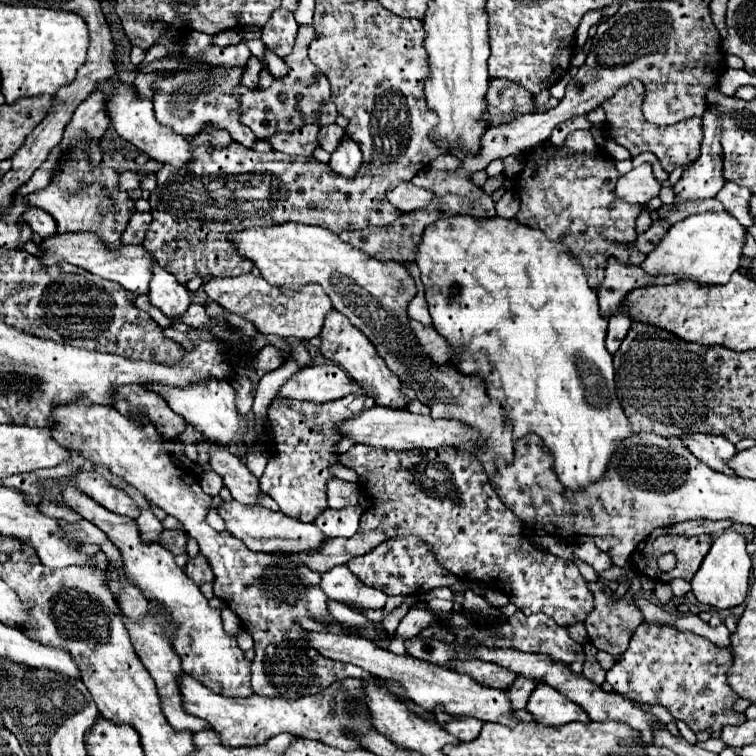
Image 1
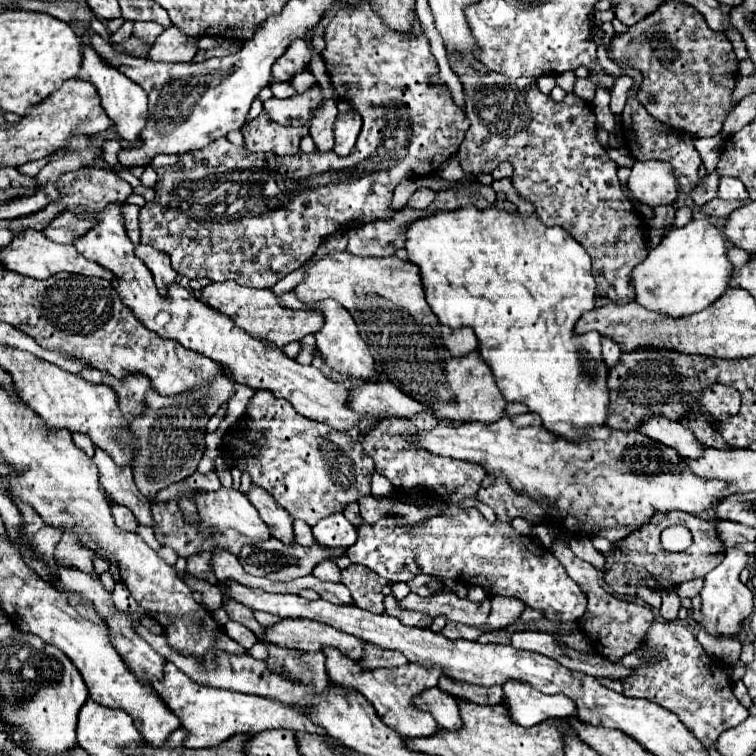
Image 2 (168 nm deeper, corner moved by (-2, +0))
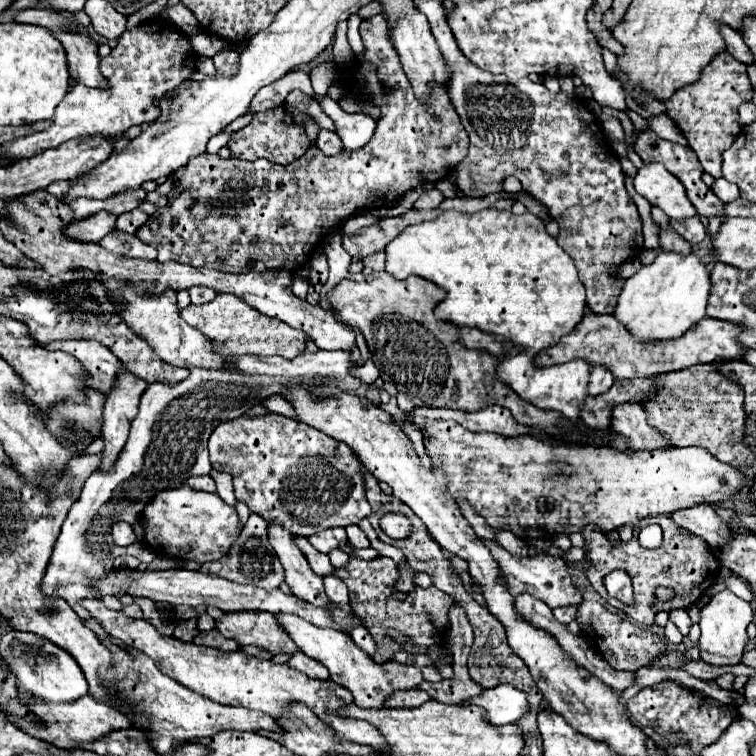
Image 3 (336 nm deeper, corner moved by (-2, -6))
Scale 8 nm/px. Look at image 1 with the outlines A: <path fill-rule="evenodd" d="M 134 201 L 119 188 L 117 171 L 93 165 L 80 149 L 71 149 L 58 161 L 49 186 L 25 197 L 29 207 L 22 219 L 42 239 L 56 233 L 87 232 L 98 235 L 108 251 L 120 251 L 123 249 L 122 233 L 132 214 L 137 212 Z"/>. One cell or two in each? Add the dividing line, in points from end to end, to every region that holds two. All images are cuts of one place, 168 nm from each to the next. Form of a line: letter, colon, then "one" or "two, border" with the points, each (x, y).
A: two, border (29, 207), (35, 206), (46, 211), (55, 221), (57, 232)

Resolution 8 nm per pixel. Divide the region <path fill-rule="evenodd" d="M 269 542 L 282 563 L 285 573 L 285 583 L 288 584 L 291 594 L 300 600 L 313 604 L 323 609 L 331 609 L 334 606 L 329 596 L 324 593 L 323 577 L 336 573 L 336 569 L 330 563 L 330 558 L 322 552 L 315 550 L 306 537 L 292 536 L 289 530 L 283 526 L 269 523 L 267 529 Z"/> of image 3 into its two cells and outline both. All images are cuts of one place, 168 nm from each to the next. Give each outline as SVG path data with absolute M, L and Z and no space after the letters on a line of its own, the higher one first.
M275 522L269 523L267 533L267 538L282 563L285 583L291 594L316 607L331 609L334 604L324 593L323 577L314 574L306 557L297 548L295 536Z
M297 536L295 537L295 542L297 548L299 548L300 552L306 557L314 574L324 577L337 572L334 566L332 566L332 563L330 563L330 558L328 558L326 554L315 550L314 547L310 545L308 538Z

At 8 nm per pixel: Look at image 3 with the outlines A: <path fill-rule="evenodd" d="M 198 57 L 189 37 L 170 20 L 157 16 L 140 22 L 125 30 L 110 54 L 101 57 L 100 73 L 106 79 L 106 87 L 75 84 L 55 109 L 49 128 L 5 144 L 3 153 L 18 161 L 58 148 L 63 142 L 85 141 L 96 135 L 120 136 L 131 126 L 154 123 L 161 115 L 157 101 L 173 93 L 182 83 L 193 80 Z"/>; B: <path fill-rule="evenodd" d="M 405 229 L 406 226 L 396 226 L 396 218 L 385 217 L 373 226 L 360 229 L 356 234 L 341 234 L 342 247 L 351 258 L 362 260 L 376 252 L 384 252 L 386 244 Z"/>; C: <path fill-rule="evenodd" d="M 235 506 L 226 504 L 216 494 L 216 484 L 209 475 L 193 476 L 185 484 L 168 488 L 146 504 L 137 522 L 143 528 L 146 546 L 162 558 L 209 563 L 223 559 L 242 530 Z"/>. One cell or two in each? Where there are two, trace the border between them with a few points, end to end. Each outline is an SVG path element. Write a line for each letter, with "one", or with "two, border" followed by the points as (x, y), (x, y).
A: one
B: one
C: two, border (184, 484), (196, 490), (215, 493)

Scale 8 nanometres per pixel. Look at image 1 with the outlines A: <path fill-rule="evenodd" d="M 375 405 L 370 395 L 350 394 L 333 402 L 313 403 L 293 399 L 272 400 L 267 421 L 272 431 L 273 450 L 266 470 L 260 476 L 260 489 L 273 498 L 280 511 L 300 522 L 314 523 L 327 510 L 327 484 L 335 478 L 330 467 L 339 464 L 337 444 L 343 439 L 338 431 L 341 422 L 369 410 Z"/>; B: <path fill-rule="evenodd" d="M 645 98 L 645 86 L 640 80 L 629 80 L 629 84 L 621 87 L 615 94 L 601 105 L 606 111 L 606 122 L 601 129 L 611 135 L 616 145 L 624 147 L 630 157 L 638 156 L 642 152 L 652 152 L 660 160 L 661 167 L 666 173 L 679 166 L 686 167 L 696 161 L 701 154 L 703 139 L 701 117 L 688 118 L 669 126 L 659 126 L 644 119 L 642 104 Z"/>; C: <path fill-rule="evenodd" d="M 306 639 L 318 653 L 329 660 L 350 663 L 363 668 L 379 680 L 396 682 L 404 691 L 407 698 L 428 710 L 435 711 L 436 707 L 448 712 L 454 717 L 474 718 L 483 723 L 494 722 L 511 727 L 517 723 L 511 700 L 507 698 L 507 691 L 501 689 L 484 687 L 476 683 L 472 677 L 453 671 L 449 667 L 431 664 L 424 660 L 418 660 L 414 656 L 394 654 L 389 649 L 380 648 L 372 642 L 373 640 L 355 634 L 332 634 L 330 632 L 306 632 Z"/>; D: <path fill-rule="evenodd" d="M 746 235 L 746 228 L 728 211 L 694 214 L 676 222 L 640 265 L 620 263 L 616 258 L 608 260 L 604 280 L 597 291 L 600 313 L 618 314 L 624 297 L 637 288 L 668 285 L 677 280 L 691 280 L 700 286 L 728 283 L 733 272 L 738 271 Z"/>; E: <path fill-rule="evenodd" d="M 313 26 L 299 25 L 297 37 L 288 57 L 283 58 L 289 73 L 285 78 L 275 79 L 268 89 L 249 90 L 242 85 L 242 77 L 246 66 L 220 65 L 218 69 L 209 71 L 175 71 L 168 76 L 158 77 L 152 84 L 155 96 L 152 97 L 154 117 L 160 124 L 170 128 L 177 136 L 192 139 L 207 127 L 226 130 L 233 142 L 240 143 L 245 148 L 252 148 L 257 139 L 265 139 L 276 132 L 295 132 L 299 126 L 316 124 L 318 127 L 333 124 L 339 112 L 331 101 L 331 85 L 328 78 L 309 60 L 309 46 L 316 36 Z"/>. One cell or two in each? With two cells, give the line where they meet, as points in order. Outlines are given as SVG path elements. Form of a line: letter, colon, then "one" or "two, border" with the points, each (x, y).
A: one
B: one
C: one
D: two, border (640, 265), (649, 275), (671, 274), (678, 279)
E: two, border (241, 84), (236, 89), (238, 99), (237, 112), (240, 120), (257, 138)

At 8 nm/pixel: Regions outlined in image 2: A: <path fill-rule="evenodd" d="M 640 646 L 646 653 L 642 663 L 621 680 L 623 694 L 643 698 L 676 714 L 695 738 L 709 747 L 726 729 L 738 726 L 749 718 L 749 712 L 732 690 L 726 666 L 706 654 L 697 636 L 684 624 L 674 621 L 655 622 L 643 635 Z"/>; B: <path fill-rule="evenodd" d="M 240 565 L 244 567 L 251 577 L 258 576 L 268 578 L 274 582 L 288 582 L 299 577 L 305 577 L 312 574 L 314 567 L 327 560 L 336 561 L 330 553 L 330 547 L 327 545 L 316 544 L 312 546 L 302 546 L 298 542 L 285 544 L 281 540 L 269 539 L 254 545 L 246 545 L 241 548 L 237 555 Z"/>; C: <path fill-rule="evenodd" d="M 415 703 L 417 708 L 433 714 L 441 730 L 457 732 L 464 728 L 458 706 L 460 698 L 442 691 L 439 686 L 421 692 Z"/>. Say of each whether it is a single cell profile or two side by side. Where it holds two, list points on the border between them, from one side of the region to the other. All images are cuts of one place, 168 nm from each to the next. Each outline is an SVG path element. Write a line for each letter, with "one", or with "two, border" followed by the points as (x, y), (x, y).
A: one
B: one
C: one

